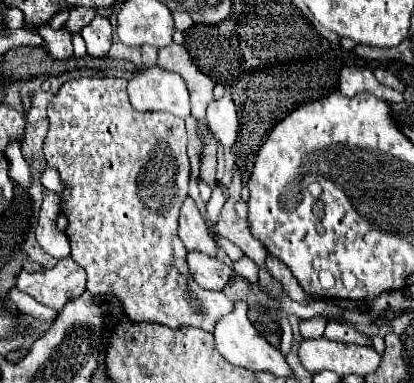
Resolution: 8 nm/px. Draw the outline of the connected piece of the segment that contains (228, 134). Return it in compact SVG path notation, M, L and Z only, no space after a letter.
M222 96L220 100L212 100L208 104L206 122L212 134L224 148L232 148L238 136L238 108L230 96Z

